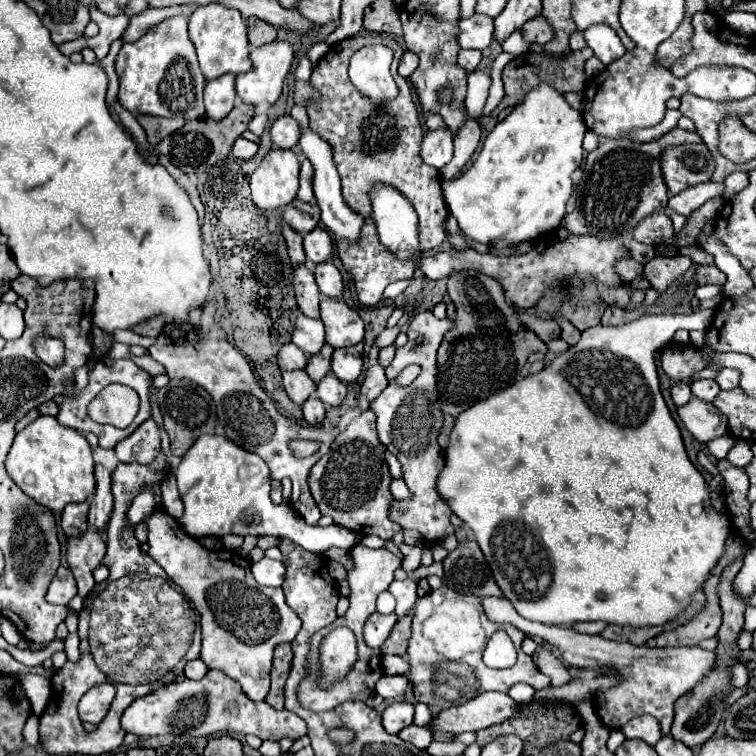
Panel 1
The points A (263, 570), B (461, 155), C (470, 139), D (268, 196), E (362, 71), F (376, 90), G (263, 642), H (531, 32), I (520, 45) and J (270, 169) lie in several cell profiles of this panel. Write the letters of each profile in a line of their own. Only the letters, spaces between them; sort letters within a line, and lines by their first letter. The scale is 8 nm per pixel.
A
B C
D J
E F
G
H
I

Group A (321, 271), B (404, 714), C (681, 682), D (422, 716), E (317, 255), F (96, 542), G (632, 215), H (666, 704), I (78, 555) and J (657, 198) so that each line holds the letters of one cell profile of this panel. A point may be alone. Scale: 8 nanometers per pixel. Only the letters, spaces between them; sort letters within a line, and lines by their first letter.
A
B
C H
D
E
F I
G J

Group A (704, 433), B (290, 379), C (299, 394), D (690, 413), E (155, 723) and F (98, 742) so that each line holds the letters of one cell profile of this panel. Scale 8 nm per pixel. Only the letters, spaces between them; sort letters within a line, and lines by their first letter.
A D
B C
E
F

